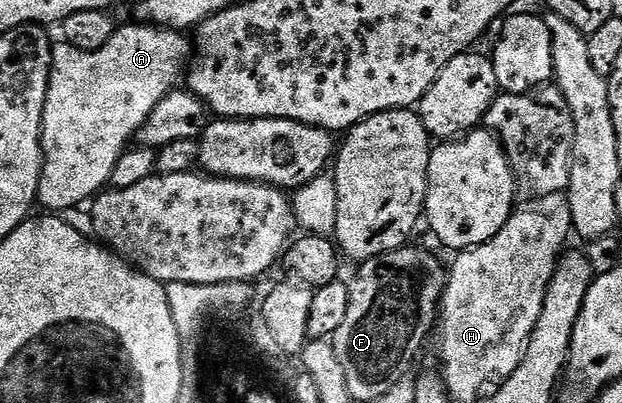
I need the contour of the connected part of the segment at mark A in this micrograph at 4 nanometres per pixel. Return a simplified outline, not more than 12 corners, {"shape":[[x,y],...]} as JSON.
{"shape":[[132,24],[54,44],[42,210],[92,202],[191,41]]}

